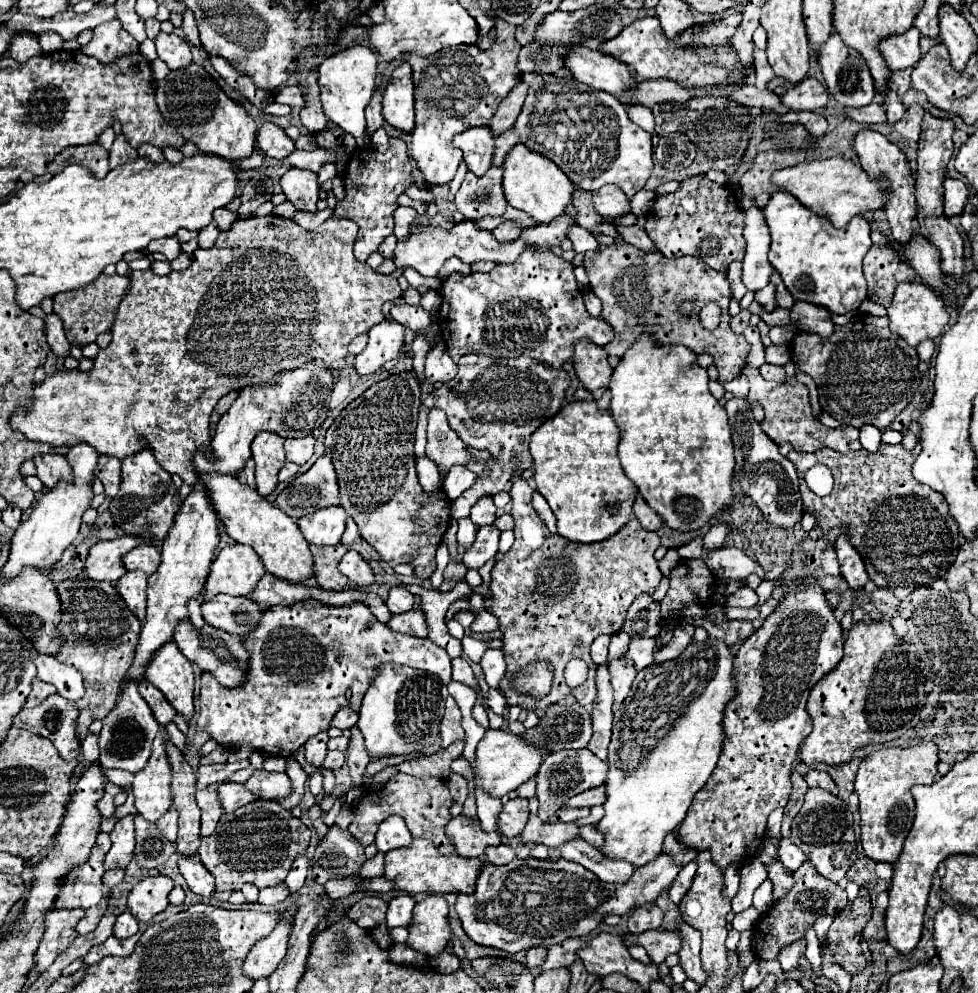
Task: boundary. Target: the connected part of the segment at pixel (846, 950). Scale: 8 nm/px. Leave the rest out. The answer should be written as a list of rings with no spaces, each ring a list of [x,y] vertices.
[[[860,888],[860,896],[836,914],[830,930],[828,944],[834,960],[842,964],[850,974],[860,974],[866,966],[866,960],[860,950],[860,932],[872,916],[872,904],[866,888]]]

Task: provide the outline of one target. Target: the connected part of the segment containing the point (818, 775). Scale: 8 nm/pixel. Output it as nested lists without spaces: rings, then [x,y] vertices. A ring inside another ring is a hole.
[[[810,770],[806,776],[806,782],[810,788],[824,788],[828,792],[834,792],[836,790],[836,784],[834,780],[830,778],[828,772],[822,772],[822,770]]]

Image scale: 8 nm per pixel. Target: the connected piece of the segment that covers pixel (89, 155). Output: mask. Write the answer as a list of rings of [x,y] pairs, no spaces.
[[[88,144],[88,146],[70,146],[62,152],[64,160],[70,164],[82,164],[90,172],[94,172],[96,178],[104,178],[108,174],[108,152],[98,144]]]

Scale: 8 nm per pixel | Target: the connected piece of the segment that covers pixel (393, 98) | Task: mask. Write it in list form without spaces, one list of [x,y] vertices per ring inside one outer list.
[[[402,62],[392,72],[382,100],[382,116],[390,126],[402,132],[410,132],[414,128],[414,82],[408,62]]]

